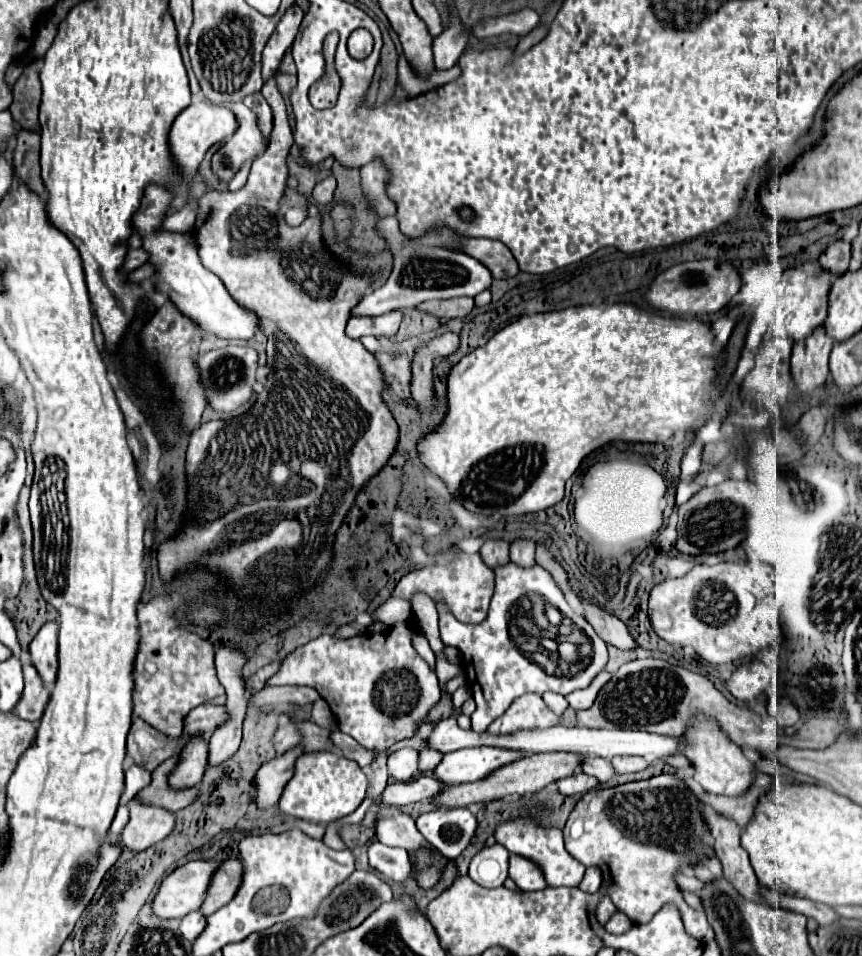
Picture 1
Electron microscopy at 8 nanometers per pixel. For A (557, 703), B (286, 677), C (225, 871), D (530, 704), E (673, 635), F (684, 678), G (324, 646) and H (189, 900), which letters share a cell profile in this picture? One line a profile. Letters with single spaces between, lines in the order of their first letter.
A
B G
C
D
E
F
H

